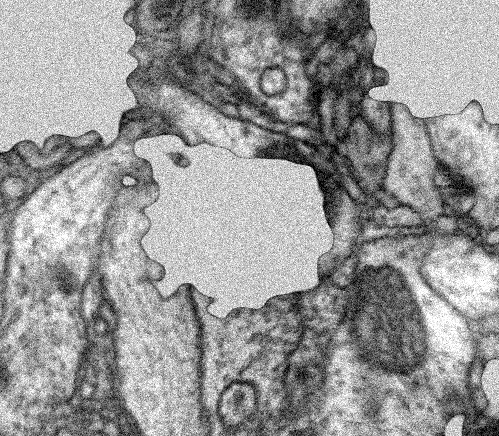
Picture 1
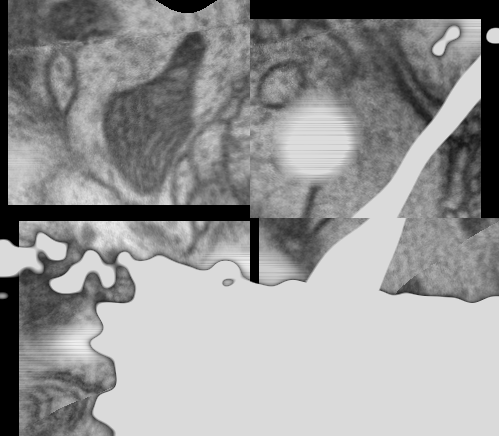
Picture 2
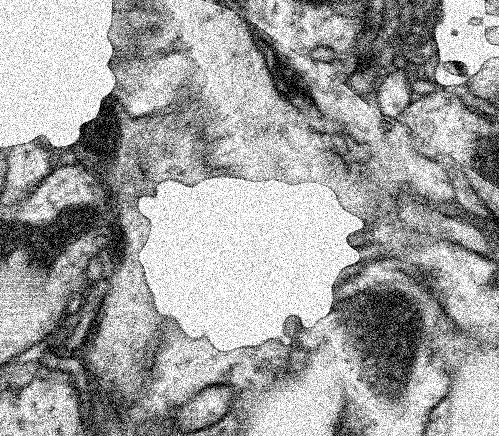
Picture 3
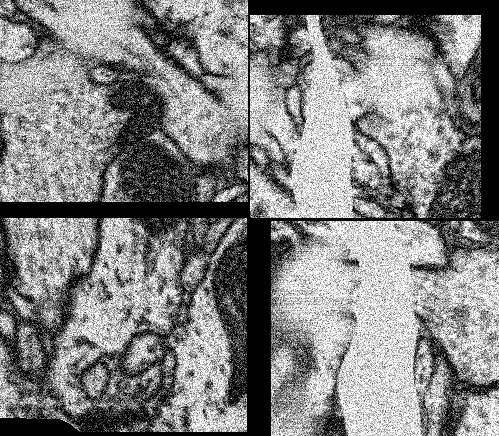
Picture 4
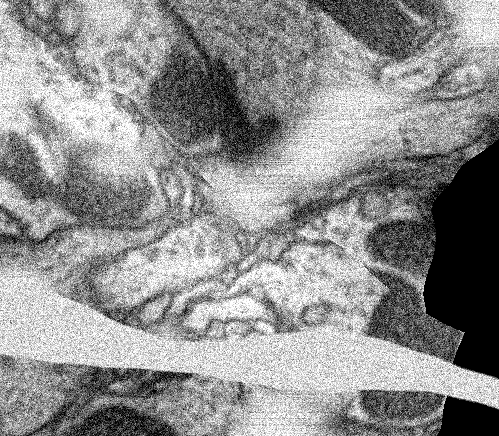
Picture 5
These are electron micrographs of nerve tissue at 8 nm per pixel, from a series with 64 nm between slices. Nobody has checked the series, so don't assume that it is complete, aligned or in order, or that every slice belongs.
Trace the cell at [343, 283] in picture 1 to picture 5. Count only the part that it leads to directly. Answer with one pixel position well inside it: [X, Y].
[172, 188]

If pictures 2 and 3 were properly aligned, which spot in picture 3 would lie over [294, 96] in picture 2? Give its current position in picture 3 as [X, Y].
[191, 393]

